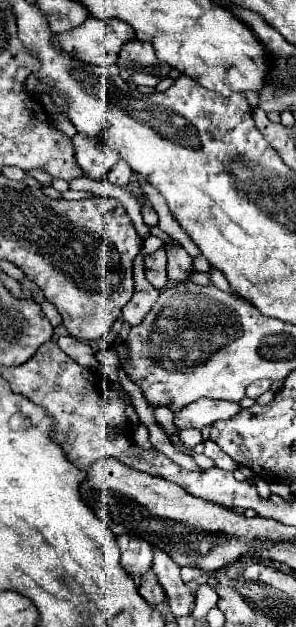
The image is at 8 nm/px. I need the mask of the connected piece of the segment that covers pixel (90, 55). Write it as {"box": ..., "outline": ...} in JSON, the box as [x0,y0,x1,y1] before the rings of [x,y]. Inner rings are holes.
{"box":[54,17,134,65],"outline":[[[88,17],[82,25],[56,33],[54,45],[90,65],[114,65],[122,43],[134,39],[134,29],[120,19]]]}

